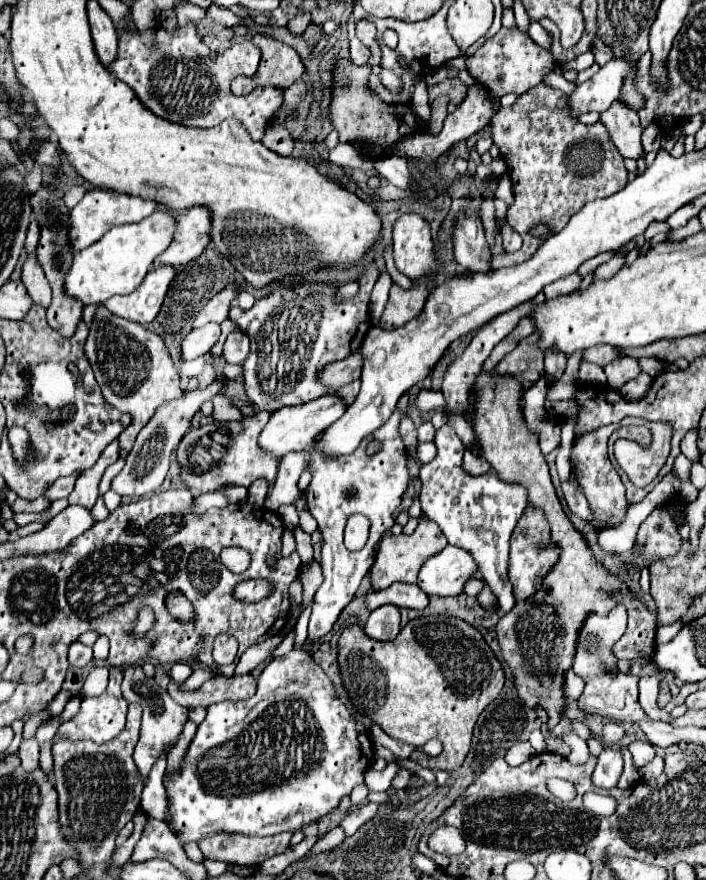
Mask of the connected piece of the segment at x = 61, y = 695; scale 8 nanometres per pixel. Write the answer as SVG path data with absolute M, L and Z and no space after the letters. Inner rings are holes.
M60 690L58 692L58 696L48 704L48 712L52 712L52 714L60 714L62 710L64 710L64 706L66 706L66 702L68 702L68 696L70 696L70 692L66 692L66 690Z

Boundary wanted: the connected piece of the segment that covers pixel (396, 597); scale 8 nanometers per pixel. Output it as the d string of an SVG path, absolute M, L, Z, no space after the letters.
M394 584L388 590L382 590L378 594L370 592L364 598L364 606L370 612L384 604L392 604L398 608L410 608L410 610L424 610L428 602L430 602L428 594L424 594L416 584Z

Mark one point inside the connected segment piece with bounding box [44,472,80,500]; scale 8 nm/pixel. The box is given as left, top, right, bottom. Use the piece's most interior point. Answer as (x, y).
(64, 486)

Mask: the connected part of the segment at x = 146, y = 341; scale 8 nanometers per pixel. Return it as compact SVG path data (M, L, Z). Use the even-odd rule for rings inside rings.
M98 306L84 350L92 364L104 400L120 412L132 416L130 426L118 436L120 446L130 450L138 432L152 418L154 410L162 406L162 402L170 402L182 396L178 370L174 368L174 362L160 336L152 334L144 326L138 326L136 322L114 318L114 314L106 310L106 306Z

